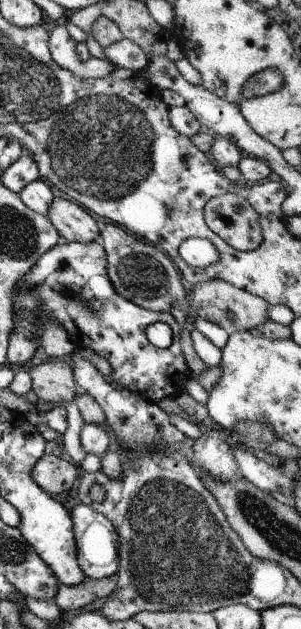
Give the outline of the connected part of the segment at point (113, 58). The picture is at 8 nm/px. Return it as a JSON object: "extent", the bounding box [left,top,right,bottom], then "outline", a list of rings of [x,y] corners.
{"extent":[102,37,149,74],"outline":[[[122,37],[117,42],[102,48],[107,62],[117,69],[129,69],[137,74],[149,62],[143,51],[130,40]]]}

